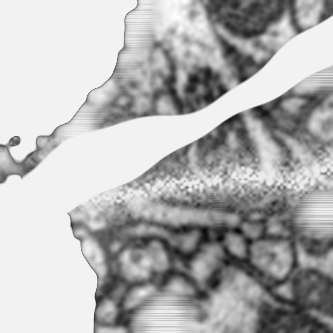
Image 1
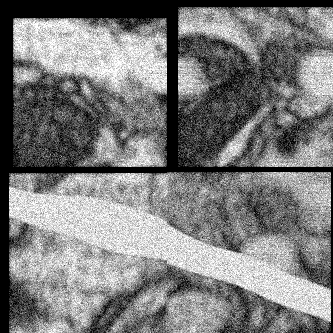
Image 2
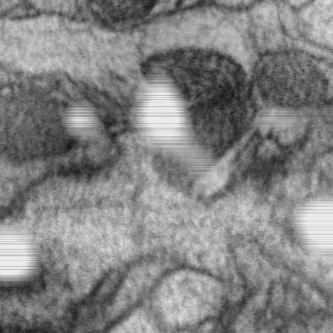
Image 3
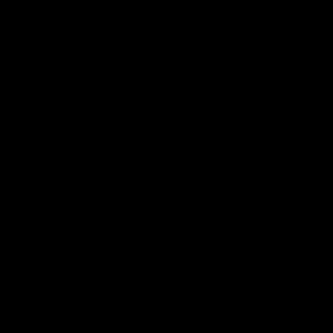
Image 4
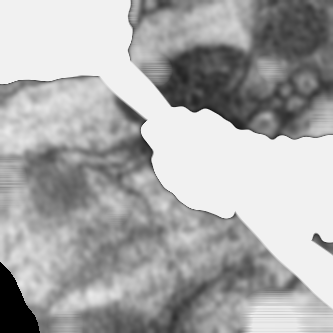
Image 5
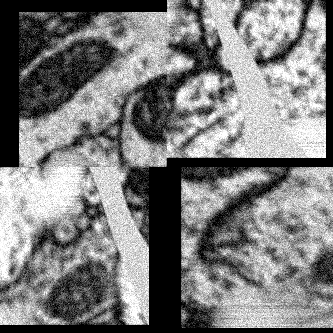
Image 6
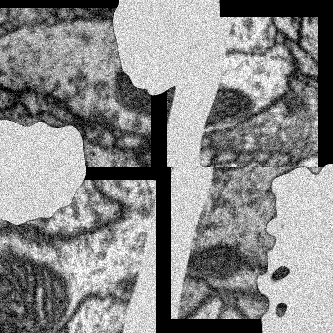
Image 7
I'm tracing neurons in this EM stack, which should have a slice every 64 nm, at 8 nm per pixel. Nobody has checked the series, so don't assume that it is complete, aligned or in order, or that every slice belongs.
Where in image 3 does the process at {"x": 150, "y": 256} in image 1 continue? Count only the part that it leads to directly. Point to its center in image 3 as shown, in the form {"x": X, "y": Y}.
{"x": 259, "y": 271}

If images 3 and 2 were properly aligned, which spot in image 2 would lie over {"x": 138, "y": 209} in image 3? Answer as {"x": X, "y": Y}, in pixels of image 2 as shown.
{"x": 154, "y": 188}

